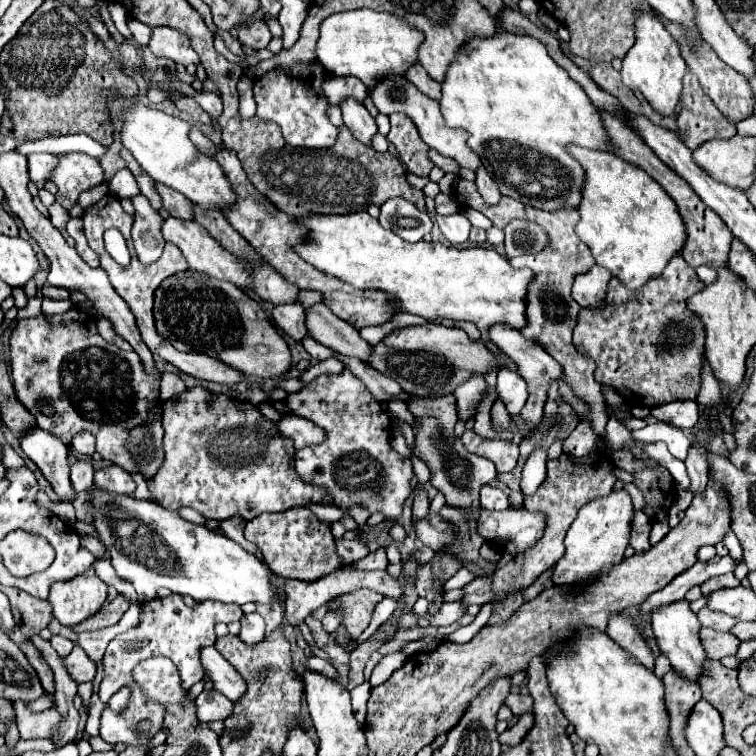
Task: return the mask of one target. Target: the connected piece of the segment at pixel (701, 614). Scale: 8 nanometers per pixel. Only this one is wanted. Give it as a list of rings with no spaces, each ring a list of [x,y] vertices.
[[[708,607],[700,609],[696,615],[698,615],[702,627],[710,627],[710,629],[716,629],[716,631],[730,631],[732,625],[734,625],[734,617],[728,617],[726,613],[710,611]]]

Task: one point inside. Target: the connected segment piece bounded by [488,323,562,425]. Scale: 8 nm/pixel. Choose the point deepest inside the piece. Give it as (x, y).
(534, 364)

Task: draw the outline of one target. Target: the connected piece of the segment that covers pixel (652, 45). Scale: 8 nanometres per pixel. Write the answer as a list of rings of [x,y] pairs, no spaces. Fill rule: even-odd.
[[[650,11],[636,13],[636,43],[624,57],[622,63],[622,81],[630,89],[638,89],[646,101],[662,115],[674,115],[674,107],[678,103],[682,91],[682,77],[686,73],[686,63],[680,55],[678,41],[666,31],[662,21]]]

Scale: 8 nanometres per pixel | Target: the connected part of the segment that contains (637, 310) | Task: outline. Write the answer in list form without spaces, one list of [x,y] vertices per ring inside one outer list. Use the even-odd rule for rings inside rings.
[[[674,257],[664,273],[656,277],[656,281],[650,281],[648,285],[640,289],[624,289],[620,281],[614,277],[608,283],[608,297],[606,305],[600,309],[582,309],[578,315],[578,323],[574,327],[574,345],[580,353],[586,353],[594,359],[596,371],[594,379],[600,385],[608,385],[616,389],[626,403],[632,407],[656,407],[678,399],[690,399],[696,401],[700,393],[700,371],[702,371],[702,357],[704,357],[704,325],[696,313],[690,315],[686,307],[686,299],[694,293],[704,289],[704,283],[698,279],[694,269],[688,269],[686,261],[682,257]],[[690,323],[692,323],[692,335],[698,335],[698,349],[694,347],[694,337],[690,339]],[[682,339],[682,347],[662,347],[664,341],[678,341]]]

